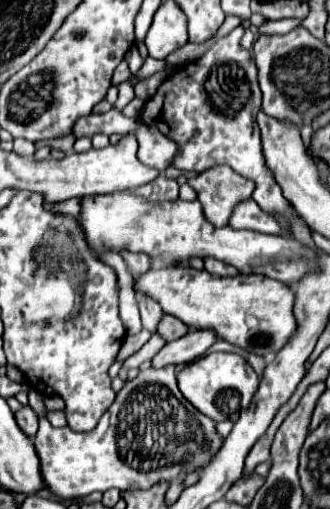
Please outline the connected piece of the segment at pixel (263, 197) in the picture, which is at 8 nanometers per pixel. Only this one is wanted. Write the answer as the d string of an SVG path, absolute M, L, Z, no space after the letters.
M236 27L198 61L190 61L172 69L152 99L160 109L156 125L162 135L178 143L178 155L174 155L172 167L202 173L216 165L230 165L236 173L256 183L252 199L262 207L262 211L282 213L292 223L294 237L300 243L314 245L310 229L290 209L290 203L282 197L280 185L264 163L260 129L256 125L256 115L262 105L258 67L250 51L240 47L242 35L244 27Z

